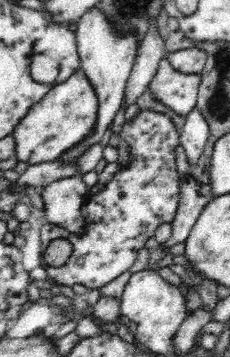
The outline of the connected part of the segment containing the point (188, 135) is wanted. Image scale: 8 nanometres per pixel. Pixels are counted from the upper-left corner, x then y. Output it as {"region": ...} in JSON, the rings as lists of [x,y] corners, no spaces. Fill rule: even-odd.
{"region":[[[192,109],[185,118],[184,127],[178,131],[178,143],[184,148],[186,164],[191,169],[198,164],[208,136],[208,124],[197,109]]]}

